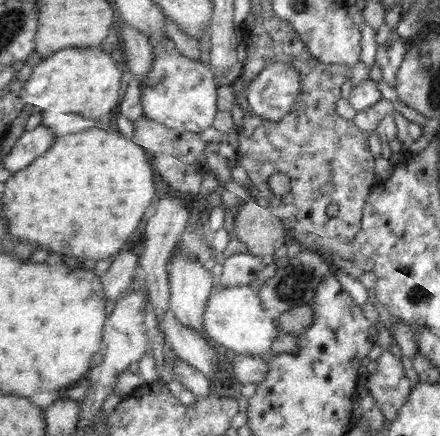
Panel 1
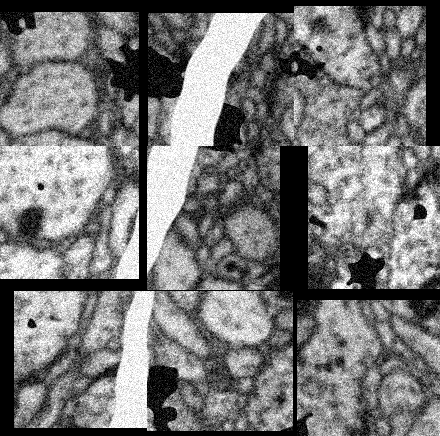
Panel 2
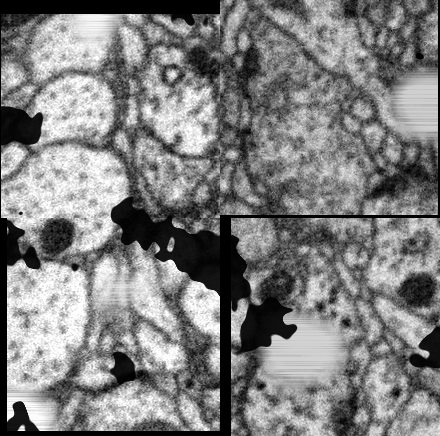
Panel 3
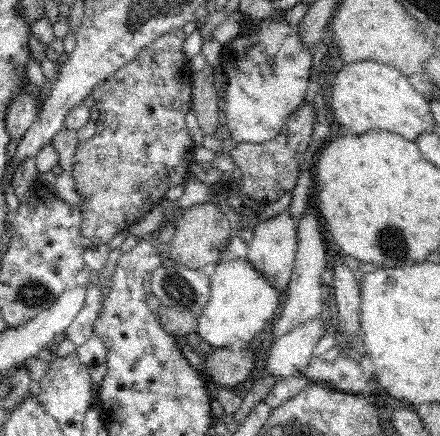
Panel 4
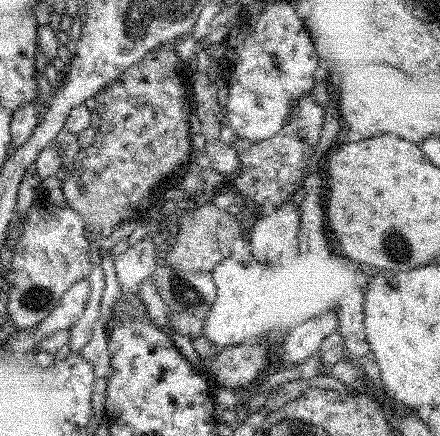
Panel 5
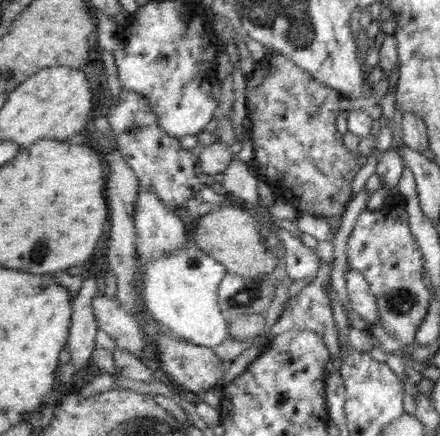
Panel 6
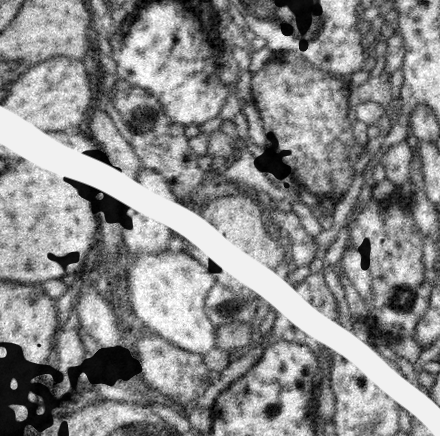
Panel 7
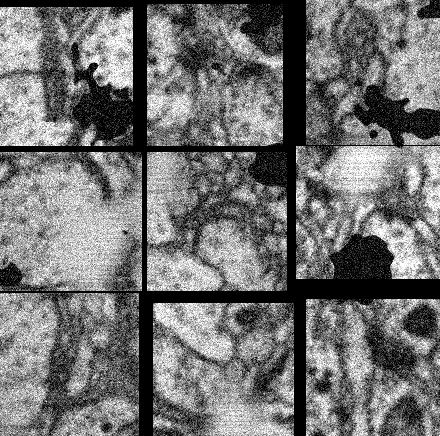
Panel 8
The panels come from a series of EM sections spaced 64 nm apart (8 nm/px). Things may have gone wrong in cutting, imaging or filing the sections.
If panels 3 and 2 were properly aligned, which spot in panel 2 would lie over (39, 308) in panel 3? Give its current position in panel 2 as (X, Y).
(28, 299)

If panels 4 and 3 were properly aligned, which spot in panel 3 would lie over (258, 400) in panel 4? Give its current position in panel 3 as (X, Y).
(188, 395)

